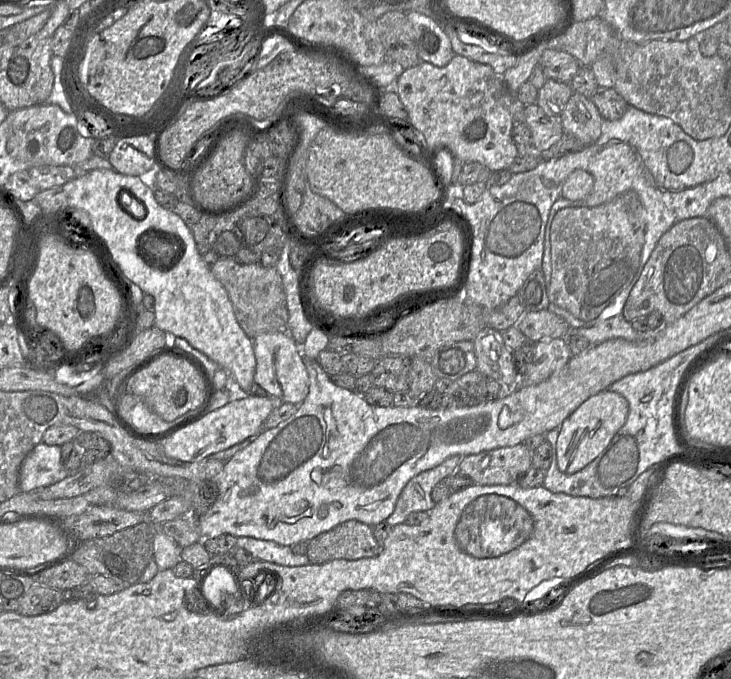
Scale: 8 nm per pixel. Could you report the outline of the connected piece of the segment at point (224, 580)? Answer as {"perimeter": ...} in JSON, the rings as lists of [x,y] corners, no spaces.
{"perimeter":[[[213,566],[201,580],[202,595],[215,606],[231,603],[239,597],[247,597],[245,590],[237,589],[237,579],[224,566]]]}

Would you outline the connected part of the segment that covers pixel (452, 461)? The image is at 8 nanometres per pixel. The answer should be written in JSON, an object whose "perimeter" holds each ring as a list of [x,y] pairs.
{"perimeter":[[[467,455],[452,456],[436,467],[414,476],[402,490],[394,512],[385,522],[393,527],[404,523],[413,512],[431,510],[436,504],[431,497],[433,488],[439,481],[457,472],[460,461],[464,456]]]}

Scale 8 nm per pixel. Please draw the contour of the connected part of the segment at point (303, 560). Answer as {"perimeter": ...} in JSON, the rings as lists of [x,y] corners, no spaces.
{"perimeter":[[[253,537],[236,538],[237,546],[248,551],[254,559],[290,567],[310,564],[307,555],[295,554],[289,546],[283,546],[273,541]]]}

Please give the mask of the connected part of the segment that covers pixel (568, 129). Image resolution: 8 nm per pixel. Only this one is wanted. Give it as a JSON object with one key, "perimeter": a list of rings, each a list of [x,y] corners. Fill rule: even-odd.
{"perimeter":[[[573,92],[559,117],[564,133],[573,135],[584,146],[595,143],[601,136],[603,117],[593,102]]]}

